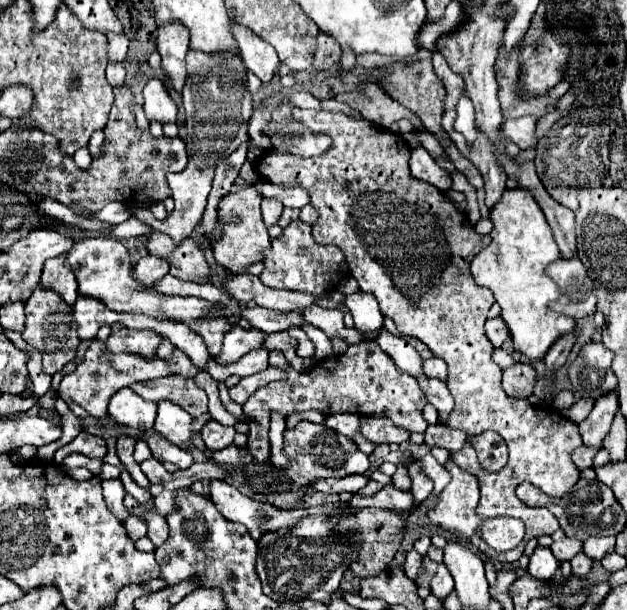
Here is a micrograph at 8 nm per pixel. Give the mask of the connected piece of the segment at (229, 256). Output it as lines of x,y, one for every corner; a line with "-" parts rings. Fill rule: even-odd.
247,187
243,191
221,197
217,207
217,223
221,227
221,235
219,239
211,239
211,251
223,269
237,275
249,269
253,263
263,261
263,253
271,247
271,237
261,219
261,197
255,187

